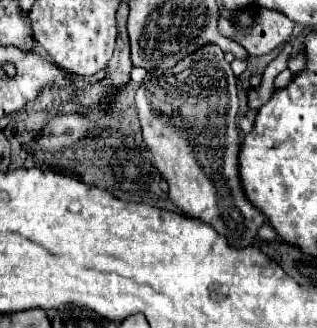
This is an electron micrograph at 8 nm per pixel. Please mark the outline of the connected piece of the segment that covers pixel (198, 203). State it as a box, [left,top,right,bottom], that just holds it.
[136,45,266,249]

